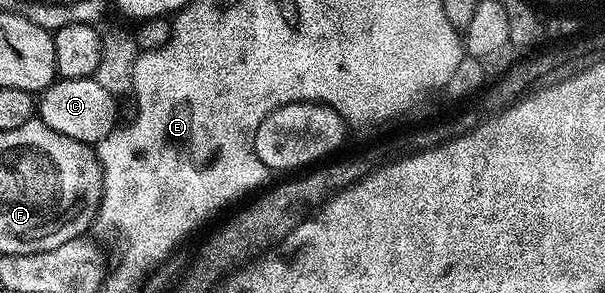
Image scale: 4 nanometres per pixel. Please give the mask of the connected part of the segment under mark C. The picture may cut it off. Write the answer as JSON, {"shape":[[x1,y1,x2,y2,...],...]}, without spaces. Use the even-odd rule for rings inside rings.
{"shape":[[58,78,39,99,39,118,51,131,58,131,75,141,96,145,118,126,115,96,92,79]]}

